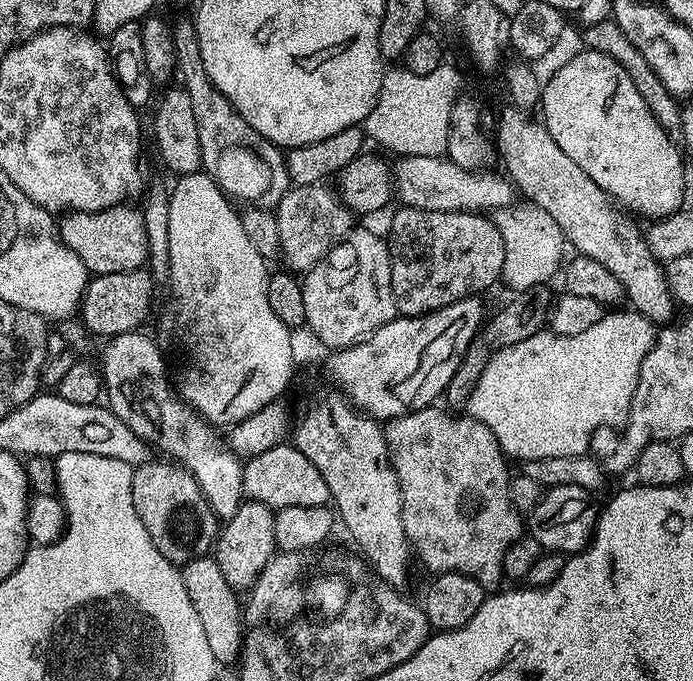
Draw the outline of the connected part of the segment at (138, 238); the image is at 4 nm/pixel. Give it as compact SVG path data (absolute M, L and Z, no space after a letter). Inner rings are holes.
M127 203L116 204L106 210L97 212L70 212L61 215L58 220L58 231L61 242L88 267L89 273L122 274L139 272L148 263L148 243L144 214L139 207Z

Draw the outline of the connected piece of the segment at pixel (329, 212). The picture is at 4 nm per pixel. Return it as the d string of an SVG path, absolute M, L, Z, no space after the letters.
M324 184L289 187L274 211L278 222L280 256L296 274L309 272L318 261L326 258L326 254L330 254L339 240L346 239L354 228L354 214L342 203L339 195L333 189L331 192Z

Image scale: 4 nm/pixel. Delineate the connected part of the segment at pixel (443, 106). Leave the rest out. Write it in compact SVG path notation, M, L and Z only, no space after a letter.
M392 66L380 78L380 93L376 104L370 110L362 125L369 141L377 140L384 148L397 152L397 157L405 156L444 156L448 150L450 134L450 110L456 97L461 95L460 76L449 66L441 66L438 70L430 70L430 74L414 74L403 66Z

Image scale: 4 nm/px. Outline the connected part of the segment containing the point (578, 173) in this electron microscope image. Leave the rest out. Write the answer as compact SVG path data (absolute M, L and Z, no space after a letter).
M508 106L496 124L496 136L494 132L494 147L499 159L504 159L503 171L512 181L515 191L519 195L521 192L527 203L546 210L546 214L550 214L564 232L565 241L571 247L573 244L579 255L602 262L602 266L618 278L627 303L632 303L629 305L635 311L643 314L653 325L667 325L673 319L672 291L668 288L668 278L661 261L652 257L648 250L642 228L631 220L631 215L618 210L612 197L599 188L594 178L590 178L578 162L573 162L558 147L558 142L550 138L539 119L527 120L524 116L527 115L521 109Z

